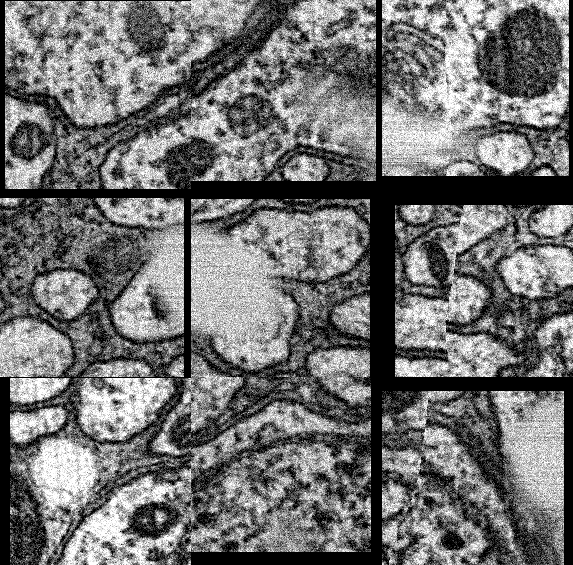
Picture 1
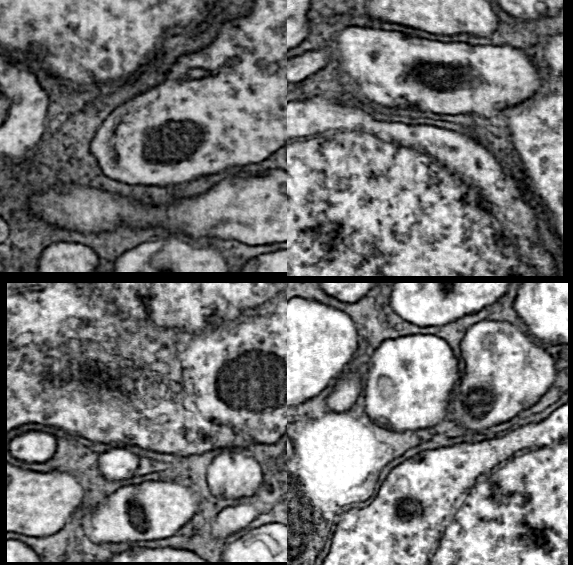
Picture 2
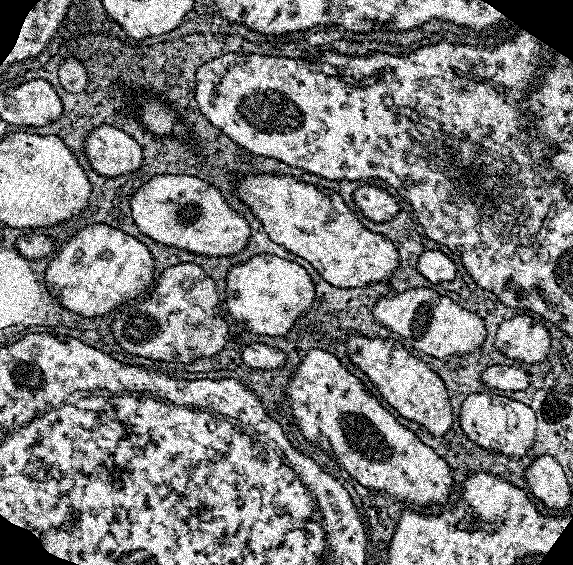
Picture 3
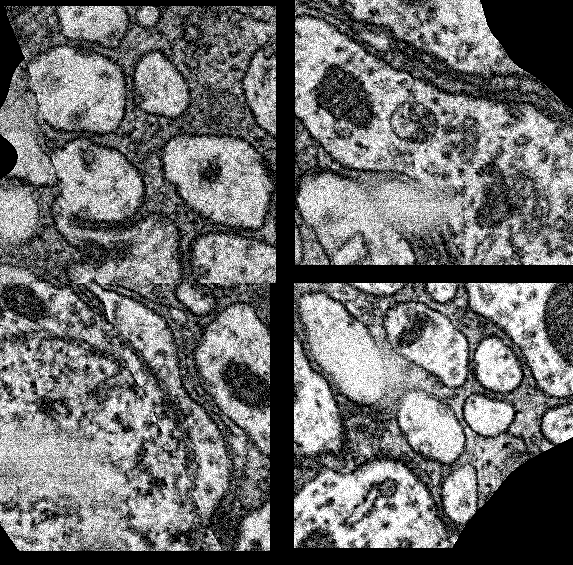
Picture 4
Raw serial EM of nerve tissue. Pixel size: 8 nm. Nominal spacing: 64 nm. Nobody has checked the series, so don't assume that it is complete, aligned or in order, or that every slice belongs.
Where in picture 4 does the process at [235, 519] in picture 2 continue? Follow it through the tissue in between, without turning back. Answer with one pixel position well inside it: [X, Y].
[491, 419]

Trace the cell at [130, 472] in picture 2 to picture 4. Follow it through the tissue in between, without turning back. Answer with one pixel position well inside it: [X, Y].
[440, 287]

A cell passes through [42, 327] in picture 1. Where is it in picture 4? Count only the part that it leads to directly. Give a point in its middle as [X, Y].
[68, 90]

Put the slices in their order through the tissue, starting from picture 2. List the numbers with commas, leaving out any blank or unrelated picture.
2, 3, 1, 4

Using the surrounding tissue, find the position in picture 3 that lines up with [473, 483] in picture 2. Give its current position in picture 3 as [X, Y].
[93, 391]

